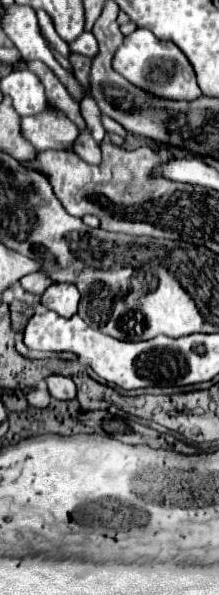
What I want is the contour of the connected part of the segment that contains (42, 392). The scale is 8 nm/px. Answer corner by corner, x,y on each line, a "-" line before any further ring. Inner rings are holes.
34,389
34,391
30,391
30,393
26,395
26,399
28,399
28,403
30,403
32,407
48,407
52,397
50,397
48,389

